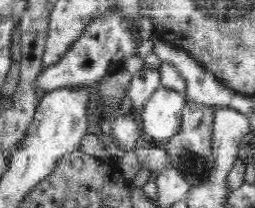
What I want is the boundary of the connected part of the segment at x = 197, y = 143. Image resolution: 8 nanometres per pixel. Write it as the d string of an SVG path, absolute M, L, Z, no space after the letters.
M187 100L183 111L181 129L178 130L178 134L170 138L164 145L169 157L168 165L178 170L192 187L208 180L208 176L212 172L213 157L211 146L214 120L214 108L206 107L206 105L196 105L196 103L192 103L192 100Z

